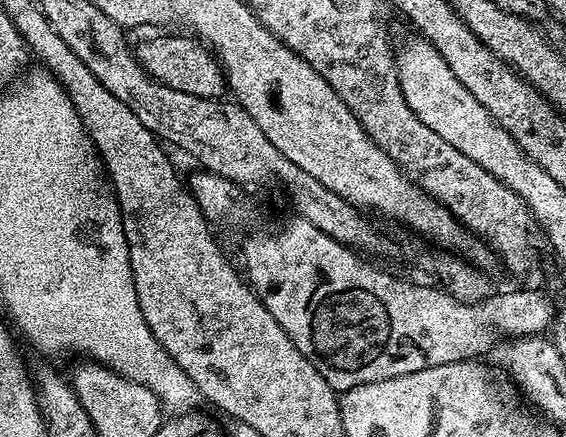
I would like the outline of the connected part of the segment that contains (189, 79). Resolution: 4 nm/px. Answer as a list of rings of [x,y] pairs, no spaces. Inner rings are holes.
[[[168,33],[155,34],[158,36],[150,38],[136,49],[137,59],[147,73],[153,79],[172,89],[178,89],[179,92],[190,93],[203,99],[219,98],[225,90],[226,77],[219,60],[211,50],[195,36],[182,33],[164,34]]]

